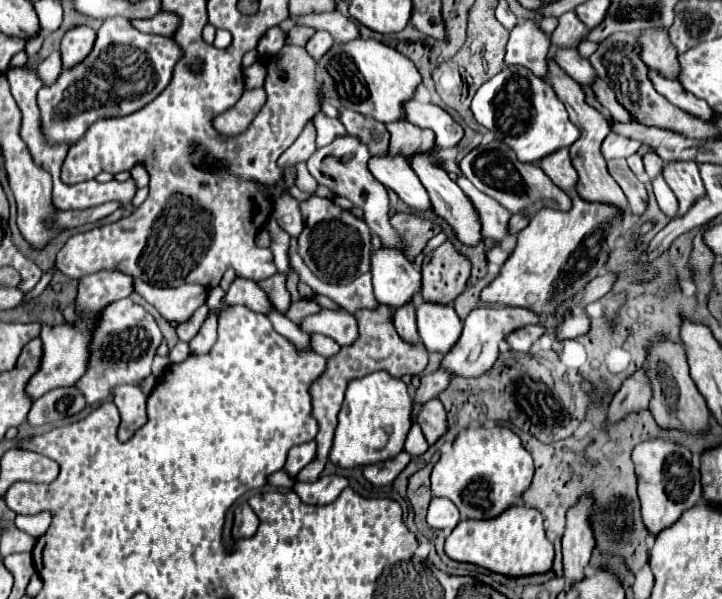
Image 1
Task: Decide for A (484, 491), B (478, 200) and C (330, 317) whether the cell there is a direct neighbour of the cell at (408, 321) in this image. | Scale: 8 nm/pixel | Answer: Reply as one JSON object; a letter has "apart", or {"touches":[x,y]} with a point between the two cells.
{"A":"apart","B":"apart","C":"apart"}

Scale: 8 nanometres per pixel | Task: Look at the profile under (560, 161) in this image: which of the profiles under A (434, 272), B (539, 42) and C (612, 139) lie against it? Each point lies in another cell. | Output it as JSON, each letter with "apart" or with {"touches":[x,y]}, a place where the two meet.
{"A":"apart","B":"apart","C":"apart"}

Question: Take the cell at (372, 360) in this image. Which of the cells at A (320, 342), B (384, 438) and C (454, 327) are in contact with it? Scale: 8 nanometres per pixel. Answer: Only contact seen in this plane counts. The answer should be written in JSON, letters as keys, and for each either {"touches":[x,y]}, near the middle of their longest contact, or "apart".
{"A":{"touches":[335,354]},"B":{"touches":[344,397]},"C":{"touches":[424,346]}}

